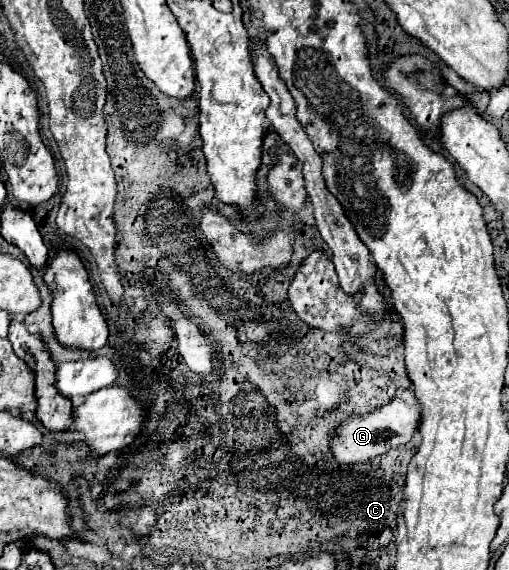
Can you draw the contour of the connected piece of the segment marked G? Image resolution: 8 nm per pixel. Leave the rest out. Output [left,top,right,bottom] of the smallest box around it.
[333,398,421,464]

